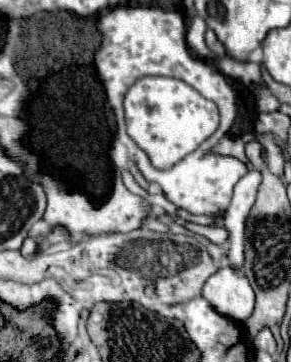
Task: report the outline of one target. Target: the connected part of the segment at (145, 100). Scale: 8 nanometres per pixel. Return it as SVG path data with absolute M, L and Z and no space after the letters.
M145 76L139 78L125 96L125 124L127 134L149 156L151 164L157 170L169 170L217 130L219 108L181 80Z

